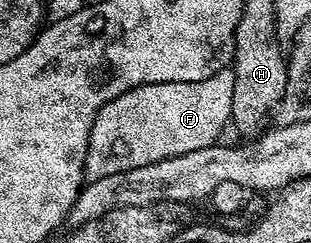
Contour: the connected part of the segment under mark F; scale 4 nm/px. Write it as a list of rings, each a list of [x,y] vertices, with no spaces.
[[[232,67],[222,68],[212,78],[198,82],[173,82],[143,84],[113,98],[97,114],[89,134],[87,161],[83,174],[87,180],[105,178],[108,174],[121,174],[125,170],[137,170],[137,166],[151,165],[165,158],[192,153],[216,143],[223,128],[230,123],[233,87],[236,76]]]

